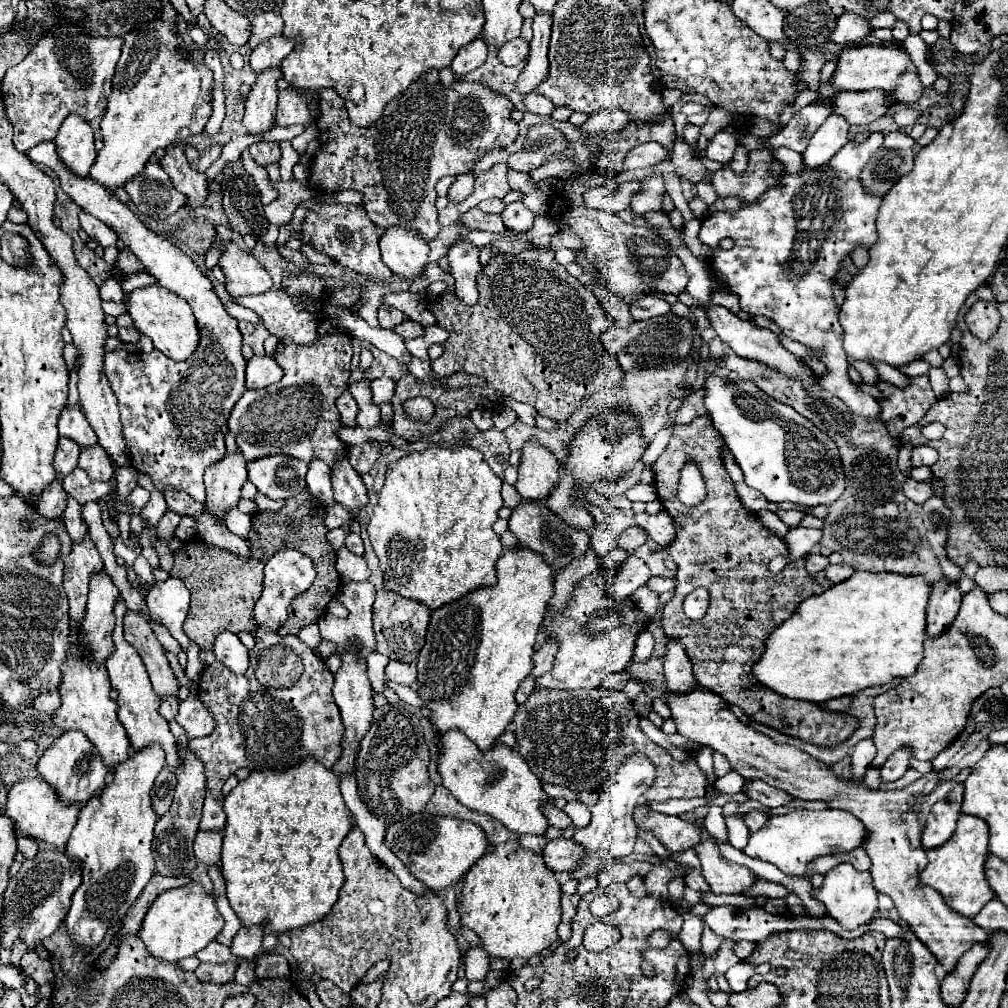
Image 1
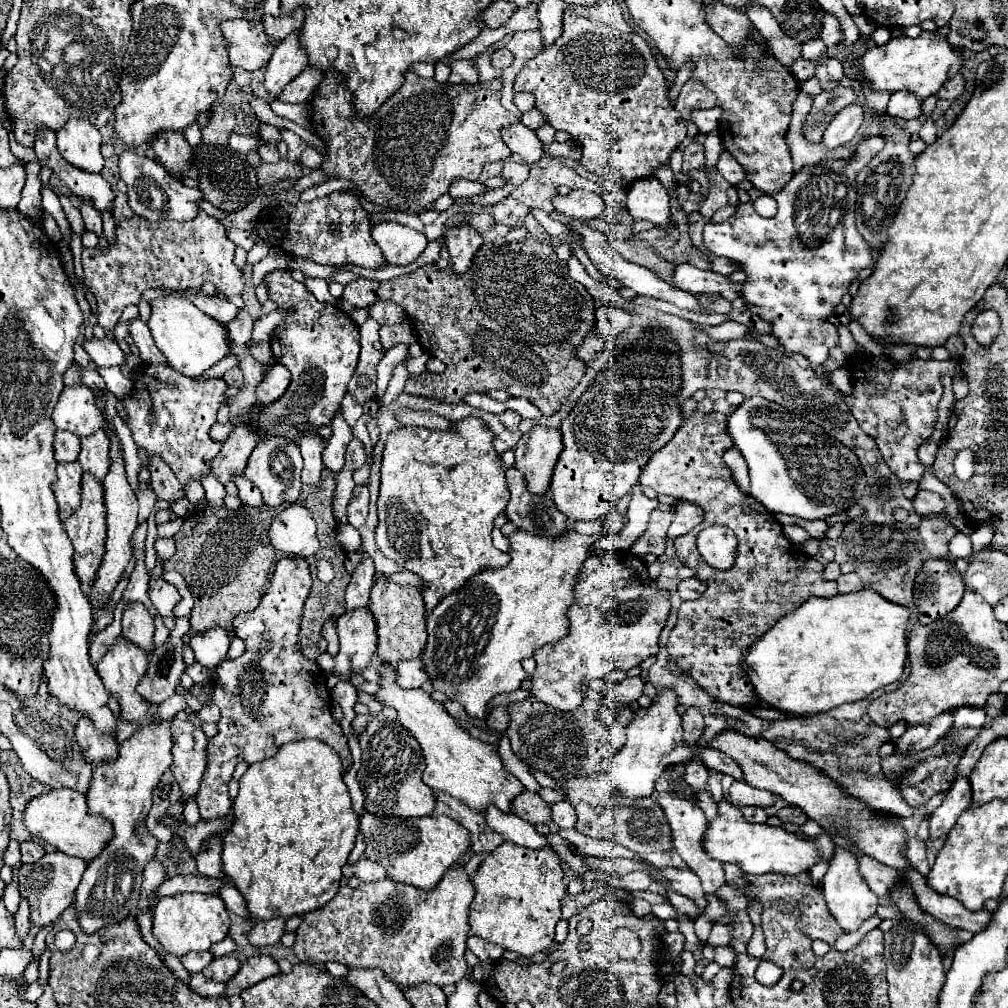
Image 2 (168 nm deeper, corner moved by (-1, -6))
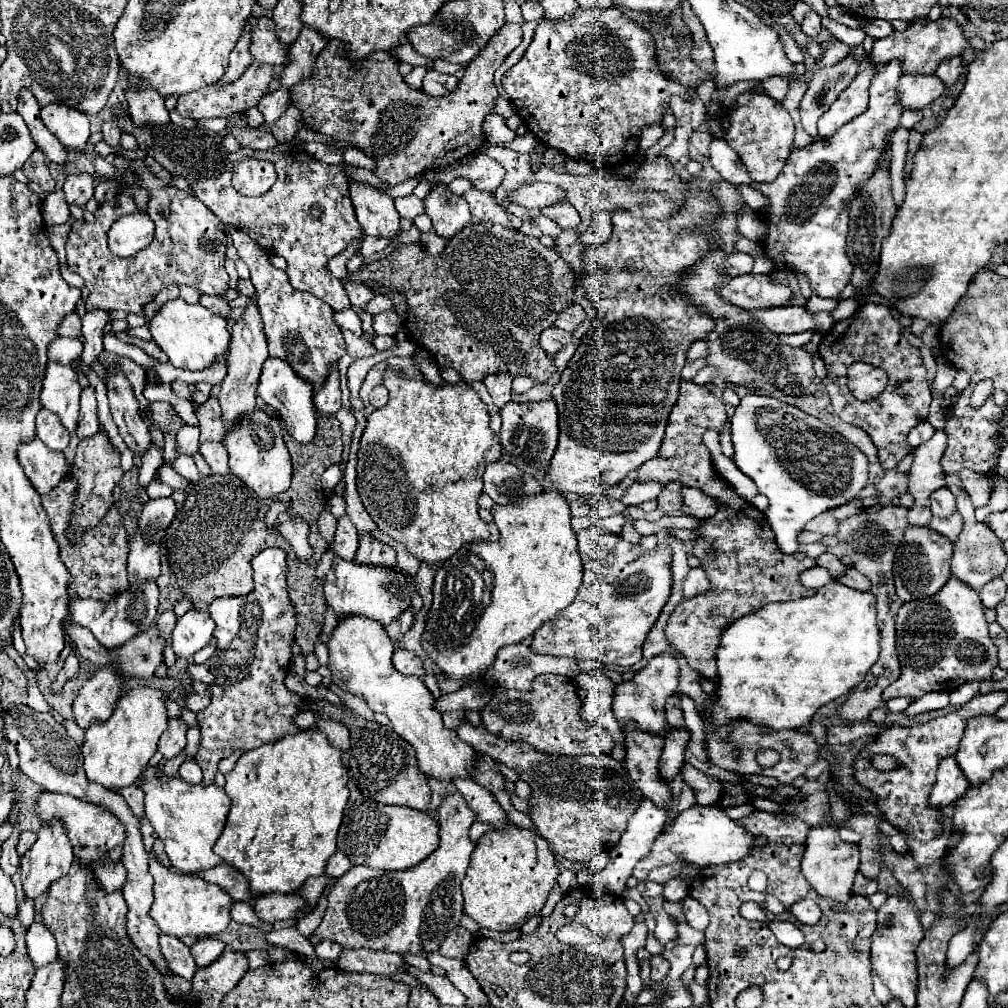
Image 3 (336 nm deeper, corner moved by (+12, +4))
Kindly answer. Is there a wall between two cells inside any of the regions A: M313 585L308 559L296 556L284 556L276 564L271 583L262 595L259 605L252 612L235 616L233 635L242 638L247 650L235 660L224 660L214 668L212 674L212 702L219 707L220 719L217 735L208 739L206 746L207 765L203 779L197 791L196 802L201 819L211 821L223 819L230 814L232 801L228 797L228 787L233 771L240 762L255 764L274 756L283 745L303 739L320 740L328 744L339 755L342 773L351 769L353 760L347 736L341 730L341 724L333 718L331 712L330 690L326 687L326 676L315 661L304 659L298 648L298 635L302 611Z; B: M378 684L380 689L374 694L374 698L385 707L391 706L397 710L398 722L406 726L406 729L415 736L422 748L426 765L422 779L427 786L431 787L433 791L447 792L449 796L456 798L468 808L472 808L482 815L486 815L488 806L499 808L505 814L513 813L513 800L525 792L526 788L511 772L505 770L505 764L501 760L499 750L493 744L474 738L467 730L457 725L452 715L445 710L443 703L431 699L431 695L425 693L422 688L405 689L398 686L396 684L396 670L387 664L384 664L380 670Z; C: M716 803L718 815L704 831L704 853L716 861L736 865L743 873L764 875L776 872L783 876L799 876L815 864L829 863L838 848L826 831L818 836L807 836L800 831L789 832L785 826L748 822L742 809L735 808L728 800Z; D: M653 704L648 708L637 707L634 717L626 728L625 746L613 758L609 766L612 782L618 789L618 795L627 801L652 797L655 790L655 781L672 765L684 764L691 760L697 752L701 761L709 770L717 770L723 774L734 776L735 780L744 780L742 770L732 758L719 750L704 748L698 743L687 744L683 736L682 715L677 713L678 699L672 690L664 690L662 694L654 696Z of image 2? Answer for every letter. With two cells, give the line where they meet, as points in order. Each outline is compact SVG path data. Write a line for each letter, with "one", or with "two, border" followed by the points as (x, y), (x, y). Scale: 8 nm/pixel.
A: one
B: one
C: one
D: one

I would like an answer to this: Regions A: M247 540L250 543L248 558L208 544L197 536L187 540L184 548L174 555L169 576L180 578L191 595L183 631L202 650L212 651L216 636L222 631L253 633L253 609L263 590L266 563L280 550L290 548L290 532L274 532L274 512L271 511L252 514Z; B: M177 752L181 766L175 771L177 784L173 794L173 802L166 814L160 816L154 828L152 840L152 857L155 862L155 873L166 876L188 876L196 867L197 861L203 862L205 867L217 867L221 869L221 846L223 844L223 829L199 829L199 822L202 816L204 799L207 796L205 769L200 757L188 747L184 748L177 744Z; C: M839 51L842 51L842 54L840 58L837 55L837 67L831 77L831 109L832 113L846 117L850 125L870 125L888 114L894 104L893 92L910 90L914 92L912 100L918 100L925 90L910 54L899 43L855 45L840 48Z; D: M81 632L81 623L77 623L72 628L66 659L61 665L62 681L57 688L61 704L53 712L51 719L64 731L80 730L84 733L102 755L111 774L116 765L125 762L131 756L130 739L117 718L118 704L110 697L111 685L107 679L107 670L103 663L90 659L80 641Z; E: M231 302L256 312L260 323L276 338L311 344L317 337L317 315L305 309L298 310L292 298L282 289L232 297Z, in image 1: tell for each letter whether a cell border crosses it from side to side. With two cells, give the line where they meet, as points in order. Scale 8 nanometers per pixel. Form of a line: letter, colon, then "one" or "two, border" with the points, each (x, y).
A: one
B: two, border (199, 829), (195, 833), (192, 845), (192, 851), (197, 860)
C: two, border (832, 92), (835, 90), (869, 90), (880, 88), (891, 93)
D: one
E: one

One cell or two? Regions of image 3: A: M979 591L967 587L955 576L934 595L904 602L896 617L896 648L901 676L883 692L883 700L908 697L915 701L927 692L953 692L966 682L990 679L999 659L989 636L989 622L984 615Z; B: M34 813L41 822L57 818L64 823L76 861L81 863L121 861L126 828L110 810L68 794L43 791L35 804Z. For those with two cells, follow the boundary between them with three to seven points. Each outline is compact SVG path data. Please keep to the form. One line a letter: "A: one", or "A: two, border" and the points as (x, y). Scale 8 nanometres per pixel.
A: one
B: one

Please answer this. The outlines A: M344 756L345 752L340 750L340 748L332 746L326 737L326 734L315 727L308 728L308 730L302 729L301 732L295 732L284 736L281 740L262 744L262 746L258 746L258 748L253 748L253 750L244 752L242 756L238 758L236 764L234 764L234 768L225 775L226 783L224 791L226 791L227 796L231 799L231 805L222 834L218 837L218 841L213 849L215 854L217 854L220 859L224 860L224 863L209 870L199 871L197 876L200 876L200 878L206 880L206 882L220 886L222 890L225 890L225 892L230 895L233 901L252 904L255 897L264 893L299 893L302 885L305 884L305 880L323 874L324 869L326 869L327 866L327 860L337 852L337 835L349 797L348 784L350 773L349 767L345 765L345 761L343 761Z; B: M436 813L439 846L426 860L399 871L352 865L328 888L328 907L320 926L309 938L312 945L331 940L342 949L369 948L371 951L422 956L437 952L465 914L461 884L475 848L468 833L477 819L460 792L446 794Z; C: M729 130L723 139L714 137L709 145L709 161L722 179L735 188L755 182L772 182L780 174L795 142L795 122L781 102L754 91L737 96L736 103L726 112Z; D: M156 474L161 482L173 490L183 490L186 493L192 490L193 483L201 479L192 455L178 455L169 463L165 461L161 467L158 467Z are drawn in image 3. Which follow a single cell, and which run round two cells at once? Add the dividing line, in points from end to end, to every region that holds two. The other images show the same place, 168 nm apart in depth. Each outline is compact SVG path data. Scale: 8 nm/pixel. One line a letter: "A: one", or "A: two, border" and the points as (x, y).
A: two, border (224, 863), (233, 865), (248, 880), (249, 890), (255, 896)
B: one
C: two, border (722, 139), (738, 154), (739, 160), (753, 180)
D: two, border (168, 463), (178, 474), (192, 483)

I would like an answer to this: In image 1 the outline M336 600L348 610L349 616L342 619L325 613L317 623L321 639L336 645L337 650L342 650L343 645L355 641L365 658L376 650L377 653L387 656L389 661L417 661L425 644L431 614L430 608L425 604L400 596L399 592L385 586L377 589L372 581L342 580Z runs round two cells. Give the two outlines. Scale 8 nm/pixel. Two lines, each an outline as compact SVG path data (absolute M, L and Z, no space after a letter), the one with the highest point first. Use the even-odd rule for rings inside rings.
M341 581L337 601L341 602L343 607L348 610L349 616L346 619L338 618L330 613L325 613L318 620L321 639L330 641L336 645L337 650L342 650L343 645L355 641L360 646L361 655L368 657L375 650L376 640L373 631L373 604L377 587L372 581Z
M385 586L377 589L373 604L376 652L387 656L389 661L404 663L417 661L420 650L425 644L430 614L430 608L422 602L400 596L399 592L394 592Z

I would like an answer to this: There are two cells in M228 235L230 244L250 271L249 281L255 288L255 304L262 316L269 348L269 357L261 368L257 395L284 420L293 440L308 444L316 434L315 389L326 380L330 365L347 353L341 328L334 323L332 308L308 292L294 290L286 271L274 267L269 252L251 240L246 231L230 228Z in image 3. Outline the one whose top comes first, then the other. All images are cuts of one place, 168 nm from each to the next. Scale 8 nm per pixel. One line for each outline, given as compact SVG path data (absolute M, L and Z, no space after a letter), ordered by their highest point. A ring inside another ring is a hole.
M230 228L228 235L250 271L249 281L255 288L255 304L262 316L269 357L286 360L298 376L317 389L326 380L330 365L347 353L341 328L334 323L334 311L320 298L294 290L286 271L274 267L269 252L251 240L246 231Z
M268 357L267 360L265 360L261 368L261 375L257 386L257 395L264 400L266 405L274 408L274 411L279 415L279 419L284 420L287 432L293 436L293 440L298 441L298 443L301 444L310 443L316 434L318 413L313 402L314 394L315 386L301 378L301 376L298 376L293 368L287 364L286 360L281 360L281 358L277 357Z

